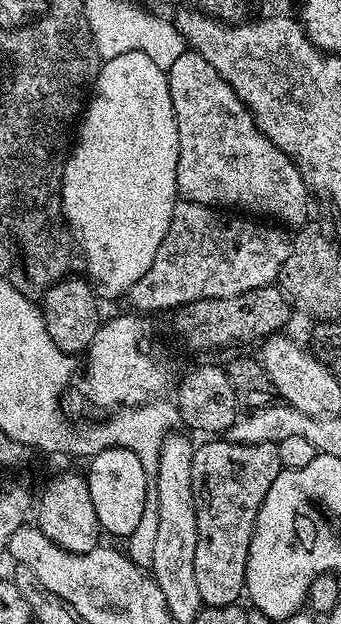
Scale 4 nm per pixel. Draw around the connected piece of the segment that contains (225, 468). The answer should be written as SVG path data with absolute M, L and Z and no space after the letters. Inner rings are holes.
M209 439L206 445L198 444L193 451L191 463L191 487L195 499L197 516L197 538L195 539L195 584L199 586L202 606L227 607L238 604L246 592L248 548L254 533L264 496L270 490L282 468L279 463L277 442L239 443L228 439Z

